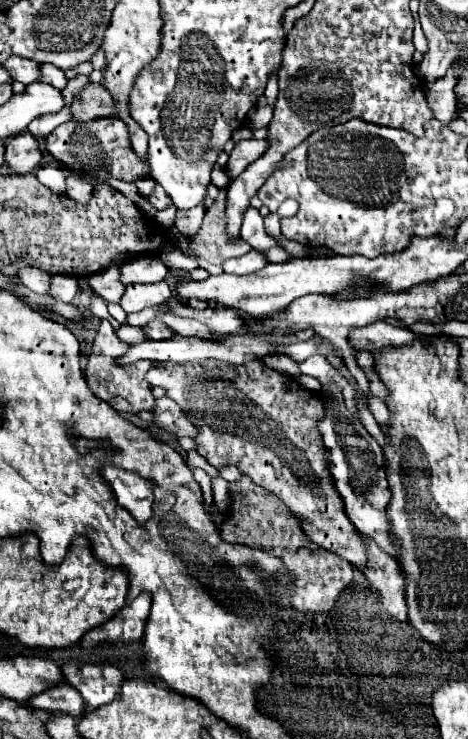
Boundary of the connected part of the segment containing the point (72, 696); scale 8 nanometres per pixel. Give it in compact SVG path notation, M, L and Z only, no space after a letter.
M69 684L57 686L57 690L47 690L29 702L33 702L33 706L37 706L41 712L63 712L73 718L81 718L87 710L83 696Z

